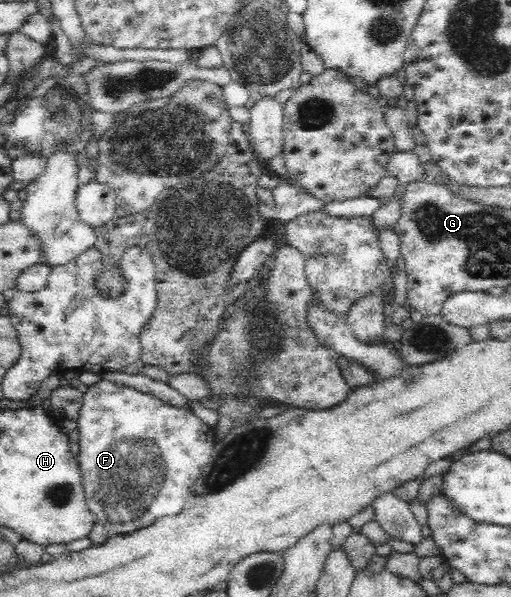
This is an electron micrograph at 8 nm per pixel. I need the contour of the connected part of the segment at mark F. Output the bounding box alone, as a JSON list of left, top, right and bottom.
[77,379,216,536]

